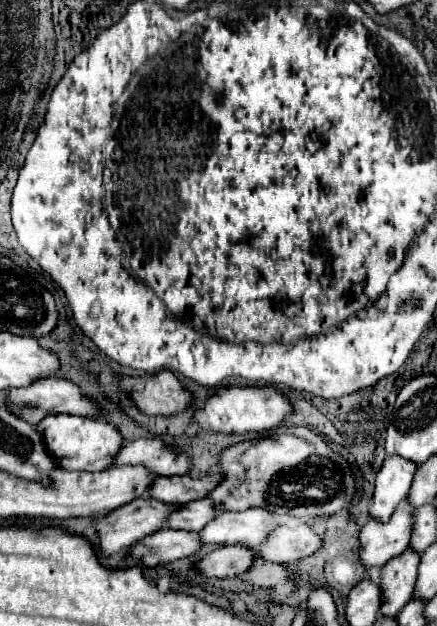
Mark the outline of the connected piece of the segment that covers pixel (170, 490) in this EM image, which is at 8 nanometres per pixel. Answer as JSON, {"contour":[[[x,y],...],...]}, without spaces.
{"contour":[[[187,474],[183,476],[157,476],[153,478],[149,486],[149,494],[155,500],[161,500],[163,504],[187,504],[195,498],[207,496],[217,484],[221,476],[205,476],[201,480],[195,480]]]}

